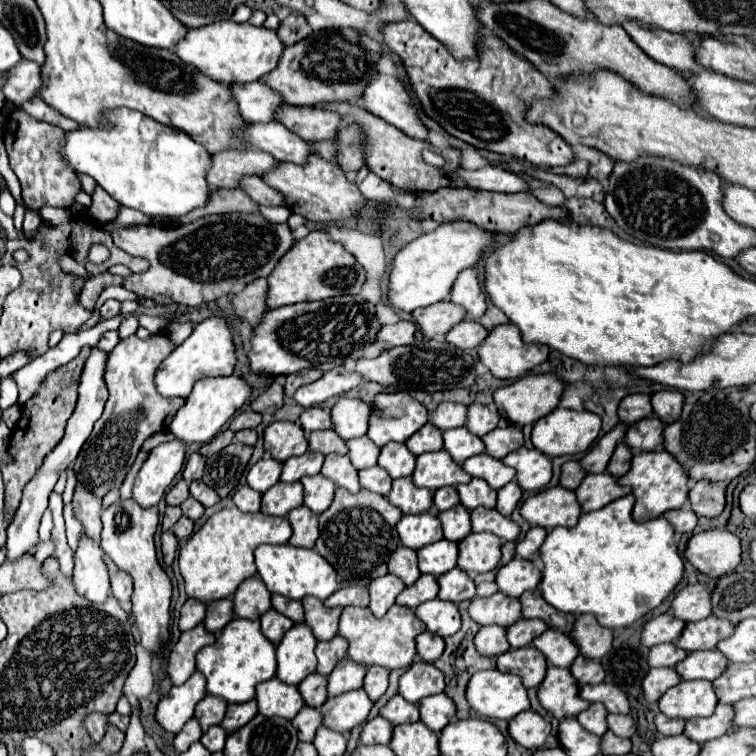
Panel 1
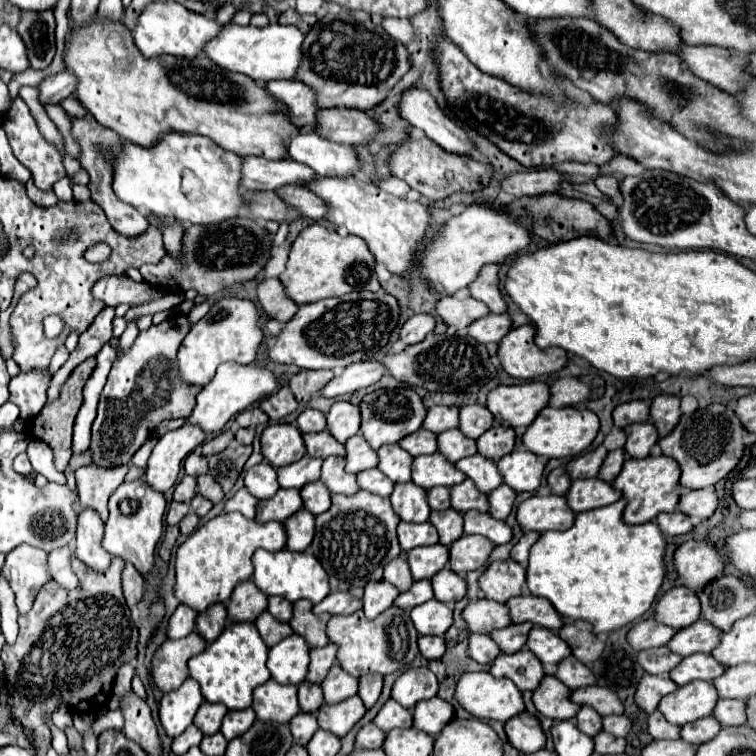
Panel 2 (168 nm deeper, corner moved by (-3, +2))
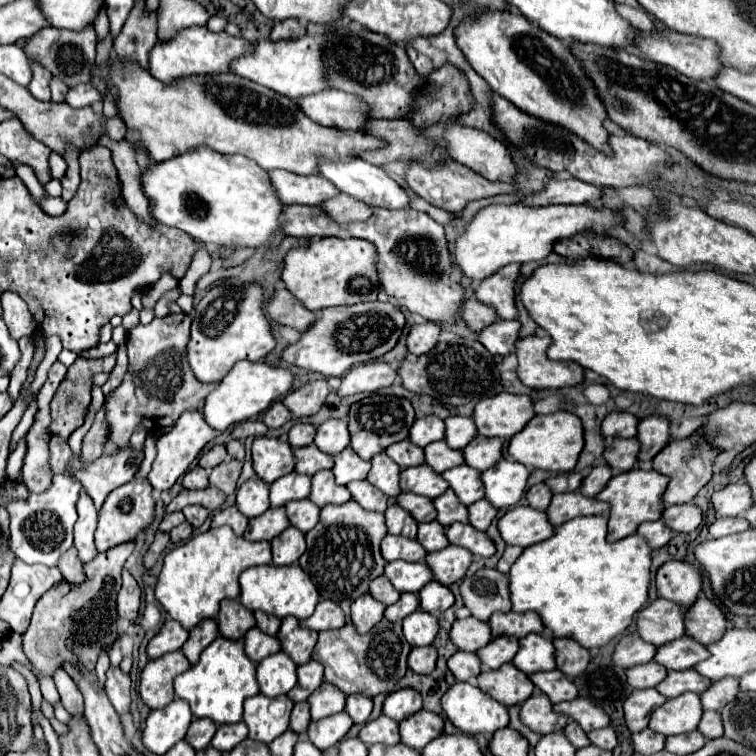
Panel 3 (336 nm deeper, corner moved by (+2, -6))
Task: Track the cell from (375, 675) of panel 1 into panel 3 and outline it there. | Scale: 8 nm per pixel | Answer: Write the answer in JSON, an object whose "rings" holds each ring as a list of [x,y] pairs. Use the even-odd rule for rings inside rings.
{"rings":[[[352,694],[346,698],[346,708],[344,708],[350,718],[356,722],[356,724],[364,724],[372,712],[372,700],[364,694]]]}

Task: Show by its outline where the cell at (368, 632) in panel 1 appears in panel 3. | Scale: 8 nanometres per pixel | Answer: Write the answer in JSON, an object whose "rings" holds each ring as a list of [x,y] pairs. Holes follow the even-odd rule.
{"rings":[[[384,618],[368,634],[358,634],[352,622],[338,630],[320,632],[312,658],[324,666],[324,680],[338,686],[344,694],[366,694],[372,698],[380,692],[392,692],[404,678],[408,670],[406,656],[410,650],[412,646],[402,634],[402,624]]]}

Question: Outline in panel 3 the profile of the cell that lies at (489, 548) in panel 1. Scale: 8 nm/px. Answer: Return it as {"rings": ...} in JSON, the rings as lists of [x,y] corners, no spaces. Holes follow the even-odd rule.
{"rings":[[[448,546],[444,550],[432,552],[426,556],[426,564],[432,568],[434,578],[444,586],[450,586],[464,578],[466,570],[472,564],[472,554],[468,548]]]}

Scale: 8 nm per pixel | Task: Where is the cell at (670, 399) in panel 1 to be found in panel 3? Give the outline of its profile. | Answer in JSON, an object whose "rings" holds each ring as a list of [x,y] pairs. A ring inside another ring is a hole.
{"rings":[[[660,414],[646,416],[638,424],[636,438],[642,444],[638,460],[652,460],[670,442],[670,420]]]}

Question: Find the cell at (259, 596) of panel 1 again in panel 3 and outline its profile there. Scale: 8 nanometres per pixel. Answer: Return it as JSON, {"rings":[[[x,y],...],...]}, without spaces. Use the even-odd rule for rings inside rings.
{"rings":[[[224,600],[220,602],[220,614],[218,614],[218,630],[224,638],[230,640],[242,640],[244,634],[256,626],[254,612],[248,610],[242,602],[236,600]]]}

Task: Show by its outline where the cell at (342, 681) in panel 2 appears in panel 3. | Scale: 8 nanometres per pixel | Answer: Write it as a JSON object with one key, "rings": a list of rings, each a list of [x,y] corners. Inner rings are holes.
{"rings":[[[322,682],[308,698],[310,702],[310,712],[312,712],[312,720],[320,720],[326,716],[332,716],[336,712],[344,710],[344,702],[346,702],[346,694],[342,690],[338,690],[336,686],[330,686],[328,682]]]}

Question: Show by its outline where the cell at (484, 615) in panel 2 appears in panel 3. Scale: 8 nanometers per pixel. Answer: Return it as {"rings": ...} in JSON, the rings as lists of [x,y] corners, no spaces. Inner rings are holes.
{"rings":[[[470,616],[470,618],[454,622],[454,626],[450,630],[450,638],[460,650],[476,652],[492,640],[492,632],[490,632],[488,622],[482,622],[478,618]]]}

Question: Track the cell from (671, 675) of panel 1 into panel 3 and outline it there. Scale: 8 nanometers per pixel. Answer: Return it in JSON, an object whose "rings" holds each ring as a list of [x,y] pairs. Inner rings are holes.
{"rings":[[[656,688],[634,690],[624,702],[624,718],[630,732],[640,732],[648,728],[648,720],[654,708],[662,706],[666,698]]]}

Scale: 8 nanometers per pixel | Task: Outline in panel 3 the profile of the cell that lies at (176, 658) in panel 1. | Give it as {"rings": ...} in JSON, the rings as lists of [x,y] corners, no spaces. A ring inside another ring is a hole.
{"rings":[[[182,650],[150,660],[140,674],[140,696],[152,708],[164,708],[174,700],[174,678],[188,670],[190,662]]]}

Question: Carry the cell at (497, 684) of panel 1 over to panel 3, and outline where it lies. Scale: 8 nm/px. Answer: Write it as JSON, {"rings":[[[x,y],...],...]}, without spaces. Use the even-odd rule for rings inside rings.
{"rings":[[[456,682],[442,696],[442,708],[450,722],[466,734],[492,734],[506,728],[508,708],[468,682]]]}

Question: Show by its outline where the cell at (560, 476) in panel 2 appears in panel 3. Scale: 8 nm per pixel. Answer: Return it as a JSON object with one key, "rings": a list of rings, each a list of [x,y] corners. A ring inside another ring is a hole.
{"rings":[[[542,482],[542,484],[532,486],[528,490],[526,498],[528,498],[528,504],[534,506],[536,510],[546,510],[550,506],[550,502],[552,502],[552,490],[548,488],[548,484]]]}

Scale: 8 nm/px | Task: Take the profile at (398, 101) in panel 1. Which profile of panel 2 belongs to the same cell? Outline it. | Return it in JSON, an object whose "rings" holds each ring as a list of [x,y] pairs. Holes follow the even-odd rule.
{"rings":[[[409,88],[399,104],[401,116],[415,128],[423,130],[435,144],[453,154],[471,154],[475,150],[475,142],[467,136],[467,132],[449,118],[435,98],[423,88]]]}

